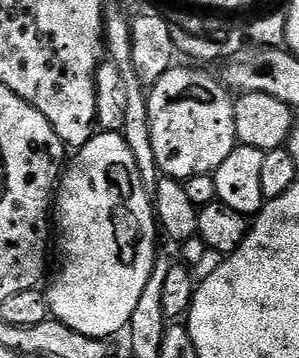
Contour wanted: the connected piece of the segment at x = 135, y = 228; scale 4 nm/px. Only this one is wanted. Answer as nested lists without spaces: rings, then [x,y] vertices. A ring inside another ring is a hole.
[[[120,132],[96,133],[74,155],[75,160],[66,164],[53,199],[57,247],[59,243],[59,272],[51,288],[46,288],[45,294],[51,315],[69,325],[69,329],[85,333],[85,337],[110,340],[111,335],[119,331],[119,319],[123,325],[129,323],[131,314],[145,292],[146,282],[153,273],[157,254],[155,208],[152,196],[142,184],[137,161]]]

